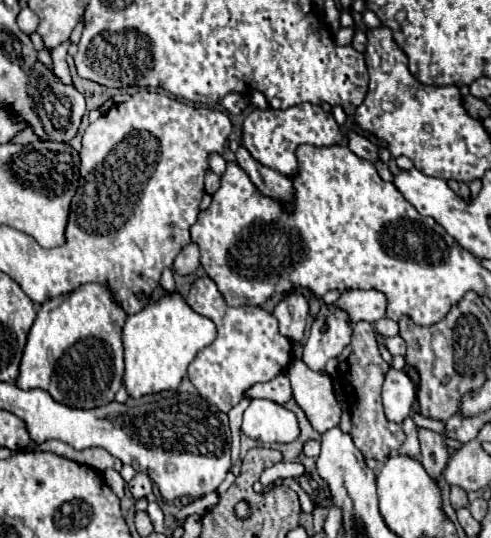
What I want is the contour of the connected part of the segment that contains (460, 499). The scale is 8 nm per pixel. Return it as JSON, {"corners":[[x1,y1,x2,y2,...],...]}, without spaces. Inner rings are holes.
{"corners":[[453,486,453,488,451,488,451,506,453,506,455,510,469,506,467,492,465,492,465,490,461,490,461,488,457,488,457,486]]}

